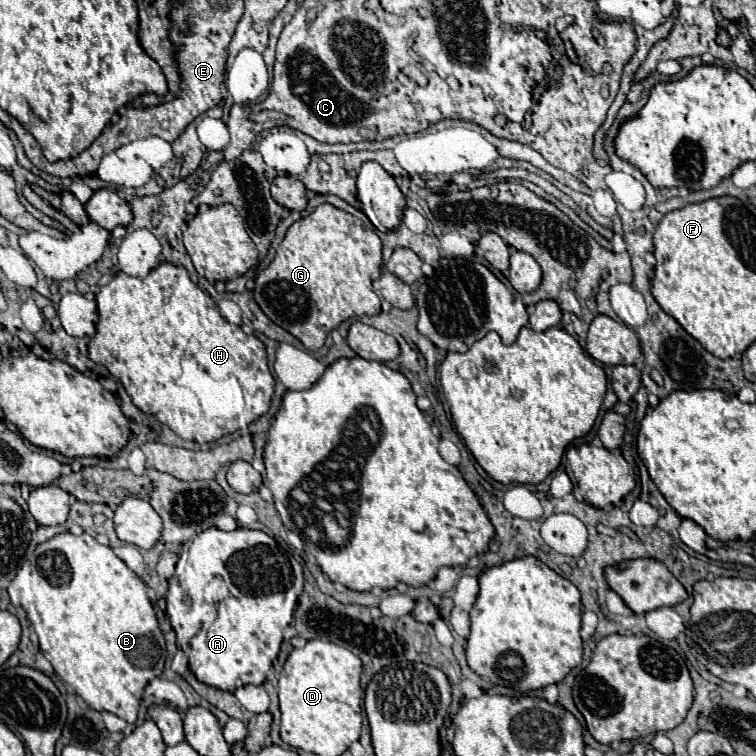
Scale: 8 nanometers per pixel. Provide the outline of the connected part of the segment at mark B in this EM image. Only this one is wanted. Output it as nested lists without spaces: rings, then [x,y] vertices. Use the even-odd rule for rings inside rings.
[[[60,533],[36,547],[34,555],[12,579],[8,595],[14,607],[22,607],[26,611],[32,629],[40,639],[40,651],[52,663],[58,677],[92,709],[108,711],[128,723],[134,723],[146,683],[162,673],[166,661],[164,635],[158,629],[158,619],[144,581],[130,571],[110,547],[100,545],[92,535]]]

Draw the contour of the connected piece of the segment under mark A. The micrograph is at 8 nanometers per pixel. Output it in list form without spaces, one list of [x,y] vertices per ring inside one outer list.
[[[212,527],[198,533],[178,555],[176,573],[168,581],[166,595],[166,615],[176,631],[178,647],[190,659],[190,671],[196,679],[230,693],[244,685],[262,685],[280,651],[282,631],[292,621],[302,583],[302,565],[264,531],[242,527],[220,531]]]

